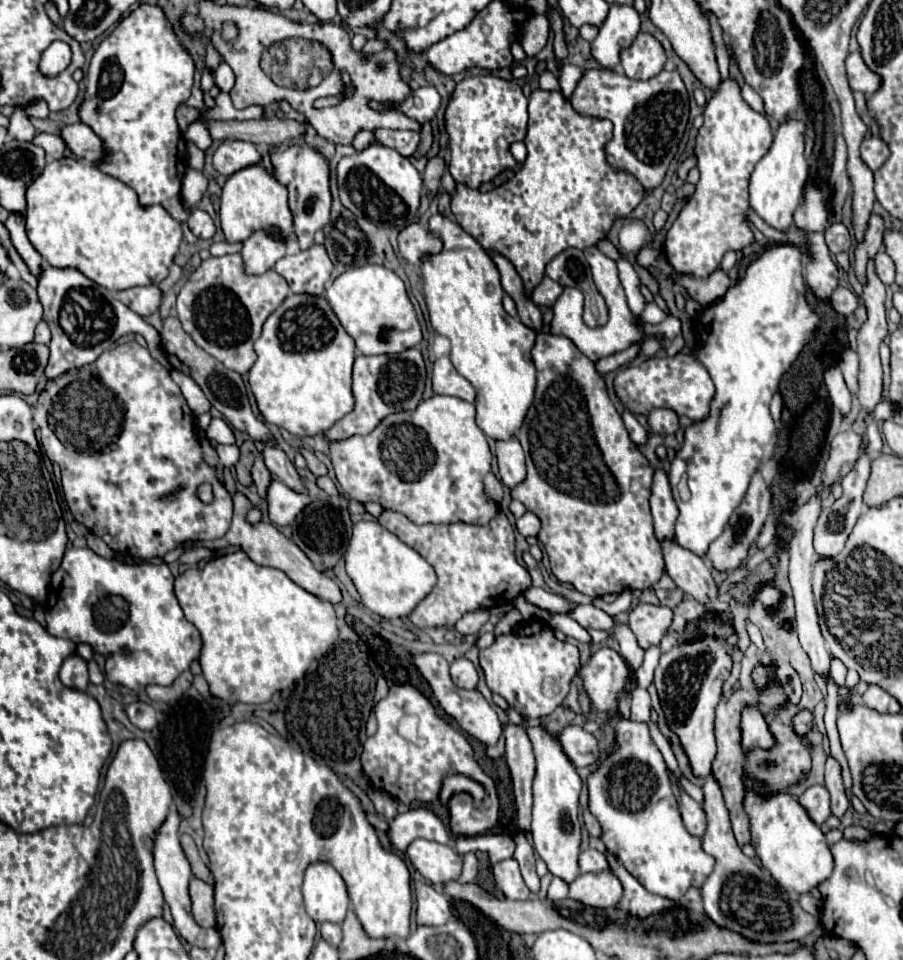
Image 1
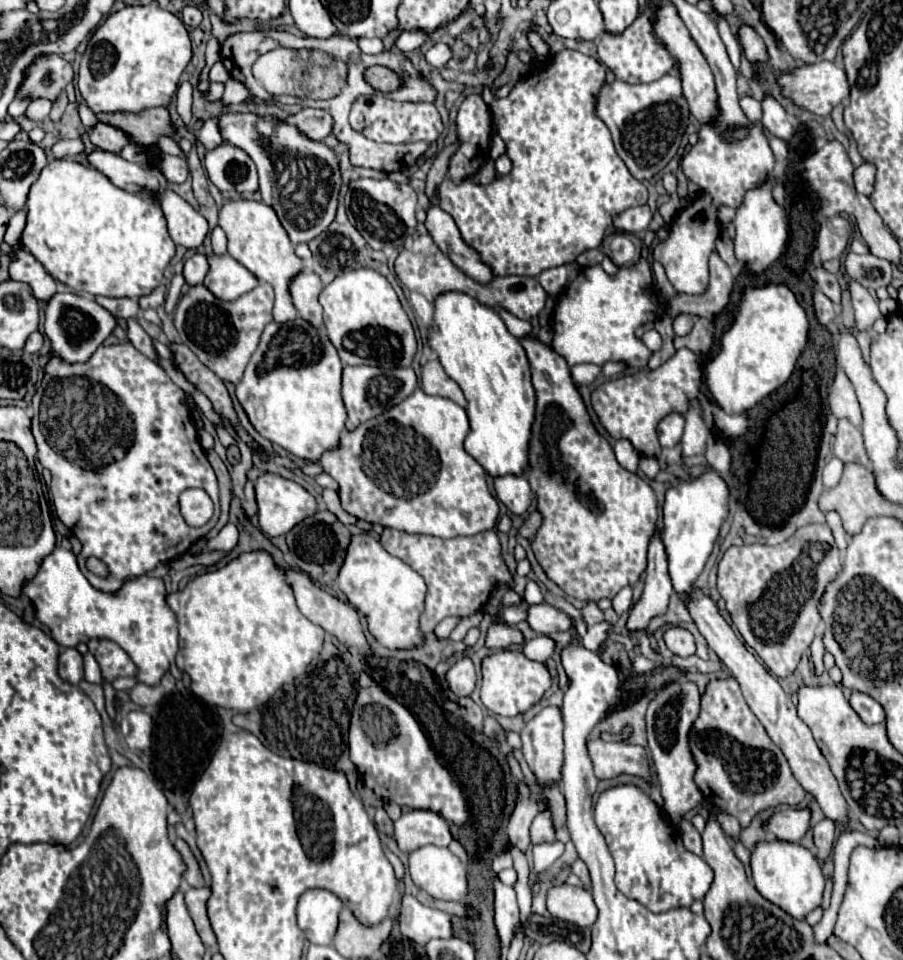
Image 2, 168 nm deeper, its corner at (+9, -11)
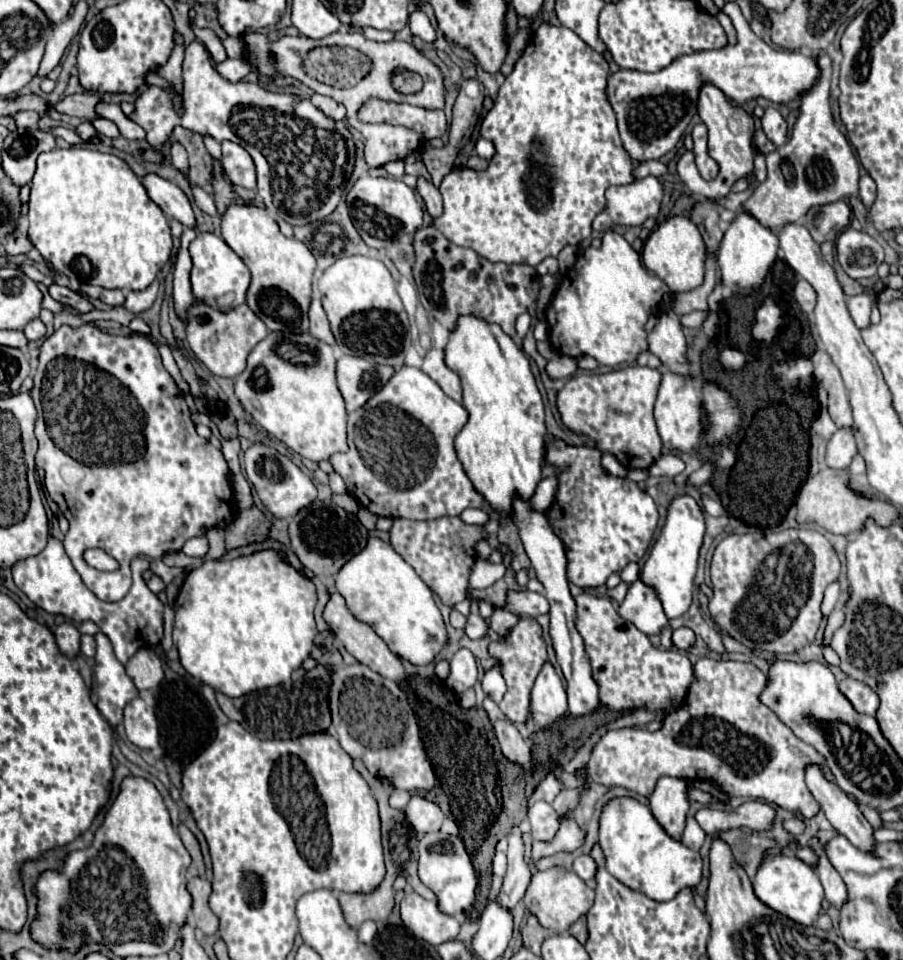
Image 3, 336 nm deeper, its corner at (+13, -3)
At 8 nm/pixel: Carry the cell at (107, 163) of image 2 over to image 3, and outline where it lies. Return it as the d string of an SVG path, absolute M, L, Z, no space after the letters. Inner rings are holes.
M147 174L143 178L143 186L147 188L151 200L163 210L167 218L175 218L183 226L189 226L189 228L197 224L189 198L175 184L159 178L157 174Z

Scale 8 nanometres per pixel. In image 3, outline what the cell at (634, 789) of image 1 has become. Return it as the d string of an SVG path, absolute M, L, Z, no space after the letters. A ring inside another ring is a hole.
M615 798L605 806L599 826L599 846L609 874L631 890L643 892L657 902L667 902L677 890L695 888L701 880L703 864L699 852L669 838L651 810L633 798Z

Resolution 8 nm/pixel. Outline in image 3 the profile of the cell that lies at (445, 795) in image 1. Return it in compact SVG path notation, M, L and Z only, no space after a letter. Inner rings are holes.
M413 796L411 802L405 808L405 814L411 822L411 826L419 832L419 834L427 834L427 832L439 832L441 822L443 822L443 812L435 802L429 802L423 796Z

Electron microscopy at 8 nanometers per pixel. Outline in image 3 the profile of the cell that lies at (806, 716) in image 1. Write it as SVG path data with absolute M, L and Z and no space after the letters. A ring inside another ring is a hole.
M809 766L809 770L805 772L805 782L817 798L817 802L821 804L821 810L825 812L833 828L859 850L873 852L873 826L867 822L859 806L853 800L849 800L837 784L825 780L817 766Z

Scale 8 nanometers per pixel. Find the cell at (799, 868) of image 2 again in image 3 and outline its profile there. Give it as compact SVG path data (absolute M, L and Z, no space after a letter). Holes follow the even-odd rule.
M769 850L765 854L765 862L761 864L761 868L755 876L753 888L755 888L755 896L765 906L791 918L797 924L811 926L821 912L823 886L821 886L819 876L815 874L815 870L811 866L805 866L805 862L801 862L799 858L787 858L787 856L779 854L777 850Z

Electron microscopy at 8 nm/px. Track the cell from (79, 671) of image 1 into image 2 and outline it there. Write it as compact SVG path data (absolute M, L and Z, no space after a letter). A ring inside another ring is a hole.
M55 548L53 554L49 554L49 558L45 558L45 562L41 564L37 576L31 582L27 582L27 586L23 588L23 594L33 602L37 620L41 624L45 624L51 630L51 638L59 646L63 646L63 650L59 654L59 676L65 682L69 682L69 684L79 684L79 680L83 678L83 658L75 650L75 646L81 644L81 642L89 642L93 638L113 640L115 644L119 644L131 656L131 660L139 668L139 674L133 676L133 678L117 678L117 680L113 680L113 688L115 690L131 690L137 682L147 684L147 686L157 686L161 682L161 678L167 674L169 666L175 662L175 654L179 650L177 620L175 620L175 614L165 604L165 594L167 592L165 592L165 584L163 584L161 578L139 576L137 580L125 582L115 592L103 592L103 590L99 590L99 588L89 584L89 580L79 570L77 558L75 558L73 552L69 552L65 548Z

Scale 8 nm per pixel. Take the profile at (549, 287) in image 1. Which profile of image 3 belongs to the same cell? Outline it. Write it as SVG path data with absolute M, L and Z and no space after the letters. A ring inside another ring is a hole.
M435 226L421 228L415 234L413 276L423 308L445 328L455 330L457 318L473 314L489 324L499 324L511 338L517 336L515 320L537 302L541 282L533 266L489 262L475 250L453 246Z

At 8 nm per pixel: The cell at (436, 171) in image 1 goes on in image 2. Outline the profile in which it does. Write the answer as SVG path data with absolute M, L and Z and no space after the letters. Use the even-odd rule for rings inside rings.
M455 144L453 146L449 146L449 148L445 148L445 150L441 150L439 154L437 154L437 158L435 158L435 162L433 162L433 166L429 168L429 172L427 172L427 180L425 180L425 194L427 194L427 198L433 202L433 204L437 204L437 186L441 184L441 180L445 178L445 174L447 174L447 166L449 166L449 158L451 158L451 154L455 152Z

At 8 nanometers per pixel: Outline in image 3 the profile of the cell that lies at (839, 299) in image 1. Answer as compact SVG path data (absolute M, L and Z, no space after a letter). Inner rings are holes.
M797 278L795 280L795 286L793 286L793 292L795 292L795 300L801 306L801 310L805 314L811 314L813 308L815 308L815 300L817 300L813 288L803 278Z

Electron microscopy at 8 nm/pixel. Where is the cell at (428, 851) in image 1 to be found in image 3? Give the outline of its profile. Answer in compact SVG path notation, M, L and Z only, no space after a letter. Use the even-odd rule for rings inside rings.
M433 832L419 840L419 878L437 896L439 912L447 916L467 916L475 904L477 876L469 852L459 836Z

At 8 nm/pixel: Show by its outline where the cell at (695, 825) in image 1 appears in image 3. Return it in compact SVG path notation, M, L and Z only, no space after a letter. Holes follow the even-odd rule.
M687 818L687 828L685 828L685 832L683 832L683 838L681 838L681 842L687 846L687 848L691 848L691 850L699 850L701 846L703 846L703 842L705 842L705 832L701 830L701 826L697 826L697 820L695 818Z

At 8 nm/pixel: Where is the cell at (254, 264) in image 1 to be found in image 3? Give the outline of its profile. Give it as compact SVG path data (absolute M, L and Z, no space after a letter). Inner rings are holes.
M199 232L197 238L189 244L191 254L191 292L197 298L197 302L203 302L211 308L217 308L219 312L229 312L235 306L245 302L245 294L251 282L251 274L247 264L227 246L227 242L221 236L215 236L211 232Z

